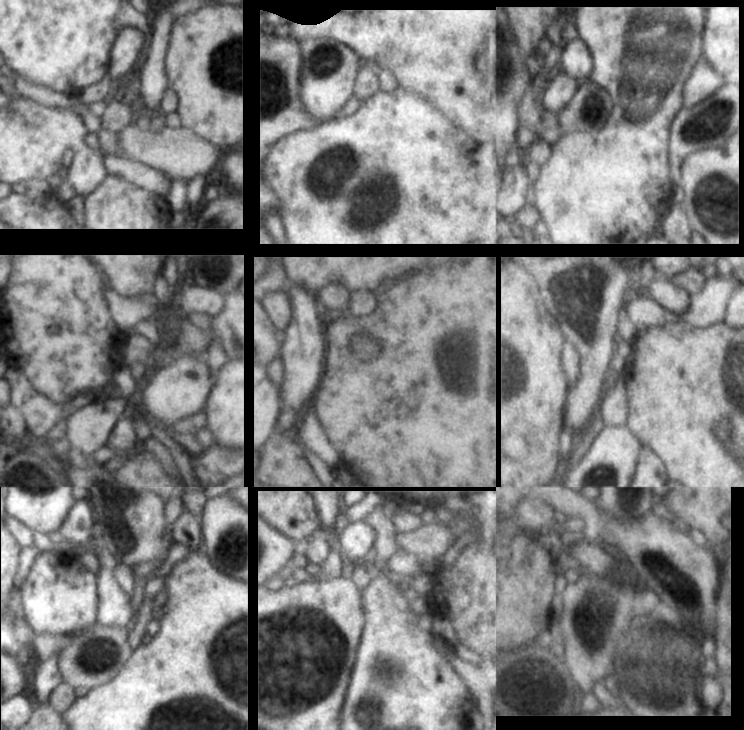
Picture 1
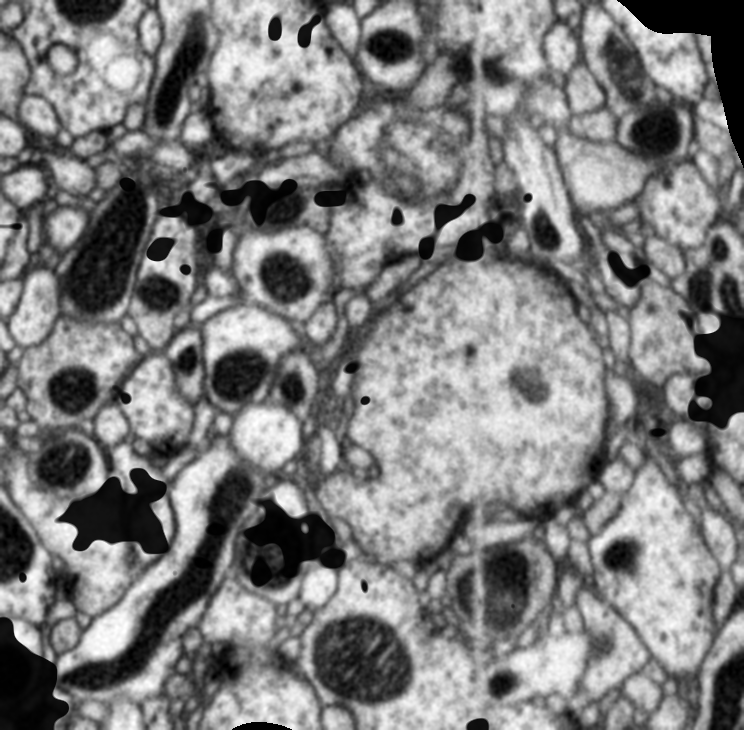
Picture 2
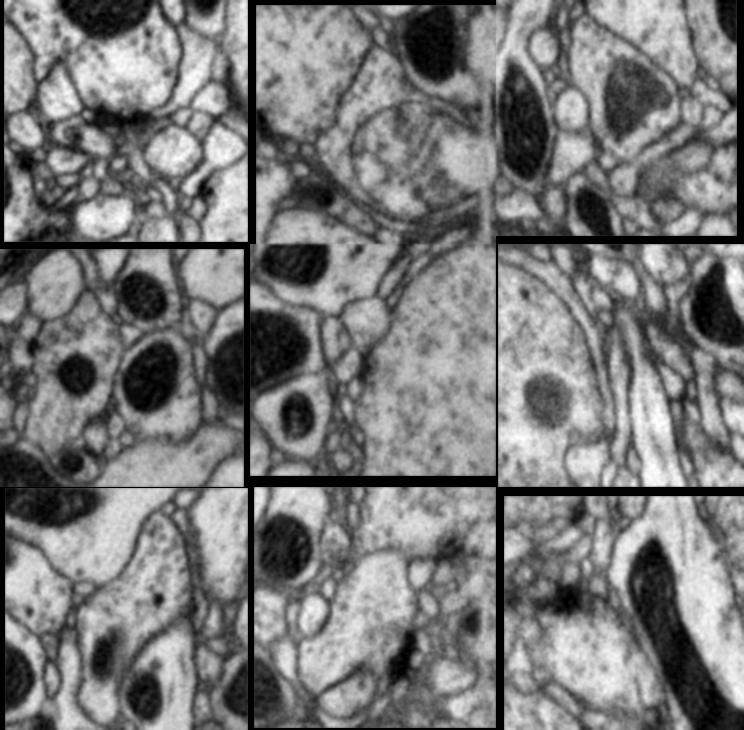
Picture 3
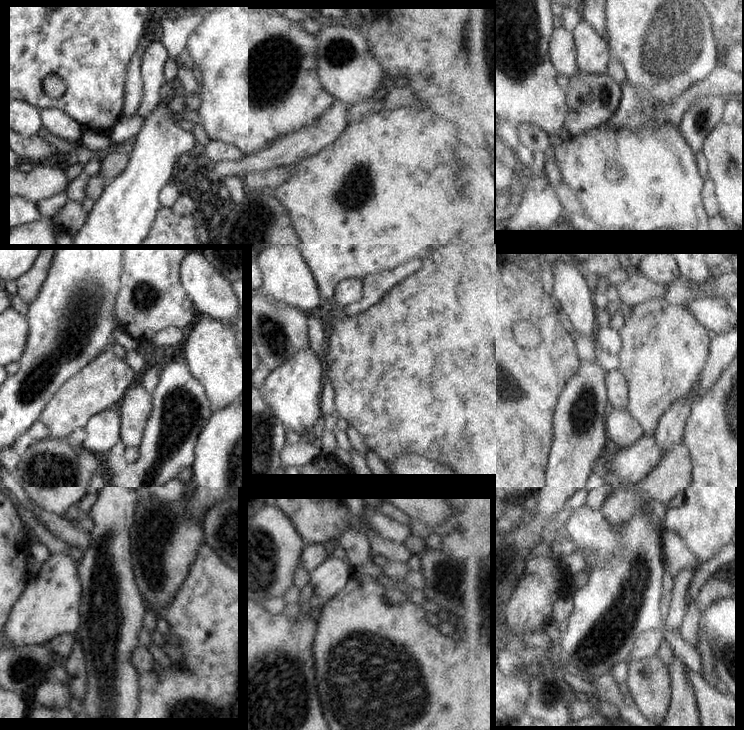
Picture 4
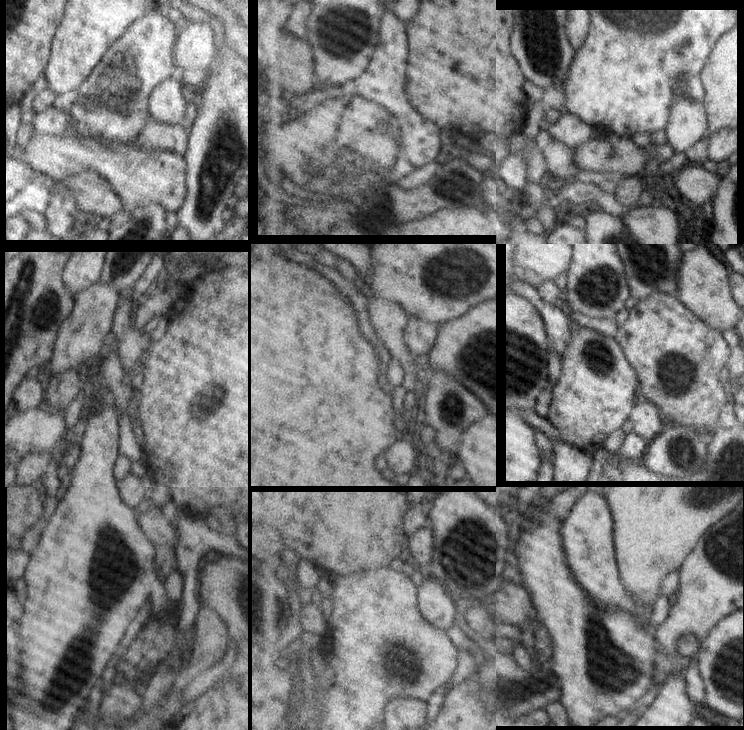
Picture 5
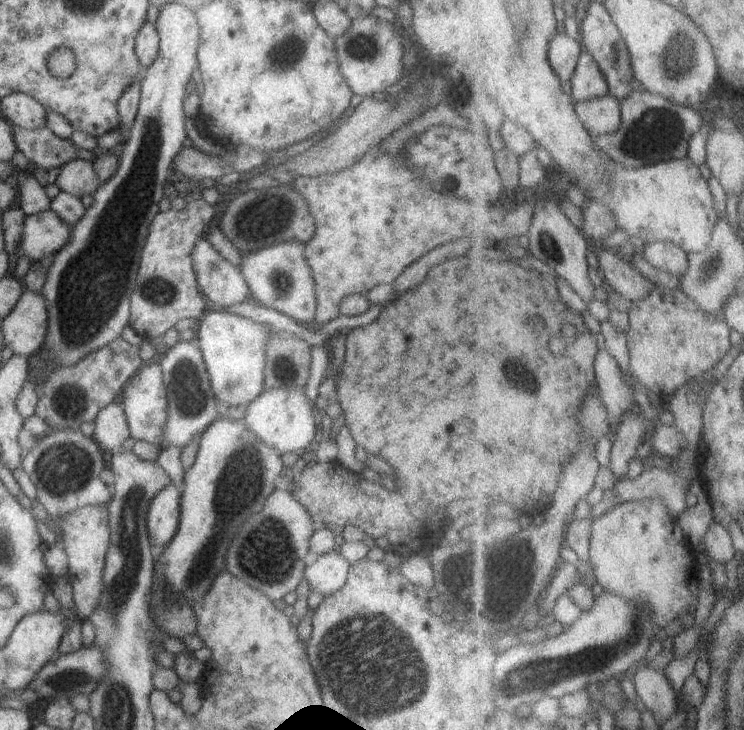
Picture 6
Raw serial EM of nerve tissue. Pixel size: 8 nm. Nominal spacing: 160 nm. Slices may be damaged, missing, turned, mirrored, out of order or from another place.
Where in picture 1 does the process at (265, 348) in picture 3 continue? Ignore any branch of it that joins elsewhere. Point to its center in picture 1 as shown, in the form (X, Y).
(180, 389)

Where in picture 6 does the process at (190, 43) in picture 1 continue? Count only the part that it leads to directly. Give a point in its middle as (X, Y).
(270, 77)

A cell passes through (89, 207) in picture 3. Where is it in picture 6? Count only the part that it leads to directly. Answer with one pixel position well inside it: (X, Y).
(43, 234)

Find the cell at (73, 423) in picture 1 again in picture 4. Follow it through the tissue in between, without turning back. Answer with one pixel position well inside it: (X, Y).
(102, 431)

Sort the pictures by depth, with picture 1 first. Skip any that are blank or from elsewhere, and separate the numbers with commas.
1, 4, 6, 2, 5, 3

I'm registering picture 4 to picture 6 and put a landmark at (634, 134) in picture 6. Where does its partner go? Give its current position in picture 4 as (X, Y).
(632, 120)

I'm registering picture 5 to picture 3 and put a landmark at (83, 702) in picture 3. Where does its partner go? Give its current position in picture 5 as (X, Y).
(663, 697)

